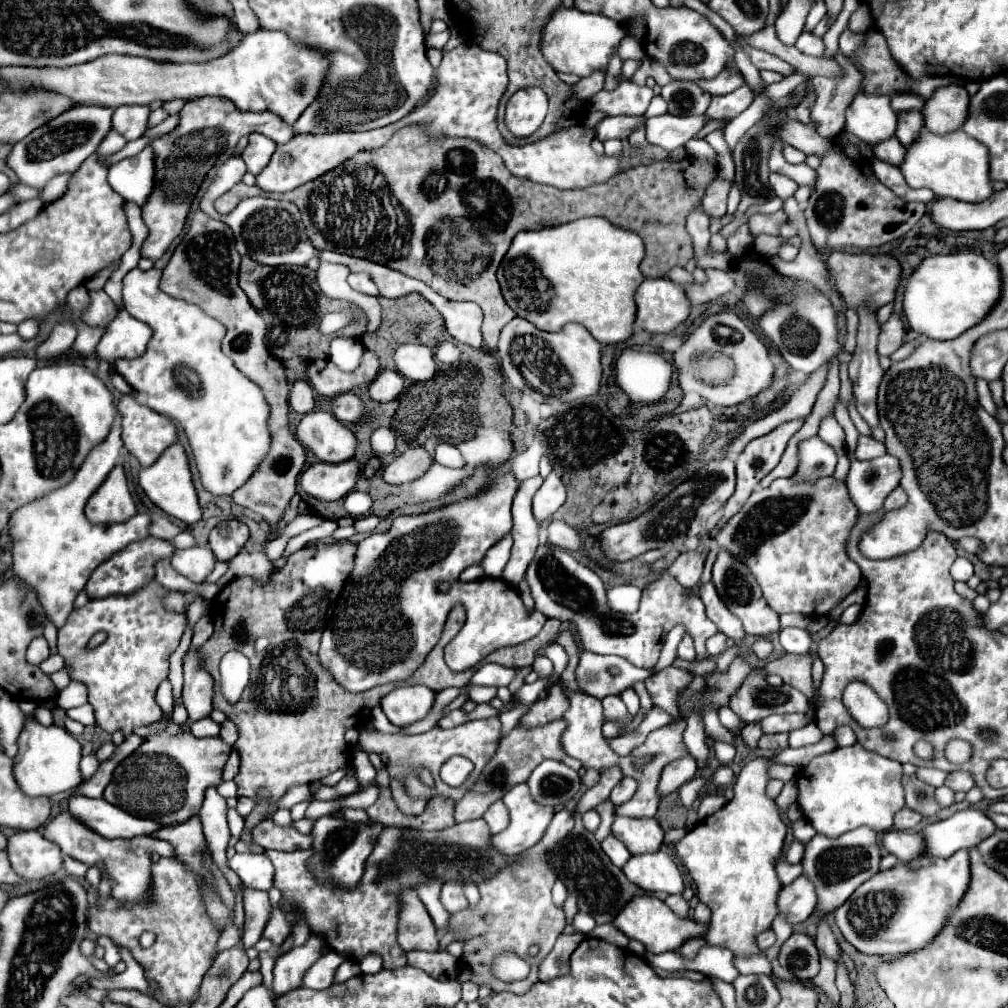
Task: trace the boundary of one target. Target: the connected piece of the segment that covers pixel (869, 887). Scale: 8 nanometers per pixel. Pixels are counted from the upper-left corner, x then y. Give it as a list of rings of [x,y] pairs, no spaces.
[[[959,850],[951,858],[921,858],[919,862],[913,860],[911,864],[897,864],[895,868],[877,872],[867,882],[863,882],[851,894],[851,898],[835,910],[835,922],[845,940],[863,954],[895,956],[903,952],[915,952],[923,946],[929,946],[943,928],[943,924],[947,924],[947,918],[951,918],[955,906],[959,906],[963,894],[967,894],[969,880],[969,850]]]

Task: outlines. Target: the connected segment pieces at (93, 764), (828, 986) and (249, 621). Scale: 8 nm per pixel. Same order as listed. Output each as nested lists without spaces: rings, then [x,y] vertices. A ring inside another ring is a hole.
[[[95,754],[83,756],[83,760],[81,760],[81,782],[79,782],[79,786],[85,784],[97,772],[97,768],[99,768],[99,760],[95,758]]]
[[[821,958],[821,972],[811,980],[811,984],[825,992],[835,1006],[839,1004],[839,990],[835,986],[835,962],[831,958]]]
[[[333,542],[333,544],[309,544],[301,550],[297,550],[295,554],[289,556],[287,564],[277,570],[273,574],[273,580],[267,586],[259,586],[255,580],[251,578],[237,578],[233,582],[229,582],[213,600],[211,604],[211,618],[215,624],[215,632],[213,636],[207,640],[201,647],[200,653],[202,663],[205,670],[213,676],[215,682],[215,696],[213,696],[213,708],[225,712],[225,716],[235,722],[235,726],[239,728],[239,738],[233,744],[233,748],[239,752],[241,756],[241,768],[239,774],[233,778],[237,784],[237,794],[239,796],[247,796],[247,794],[255,794],[259,788],[269,788],[270,796],[266,803],[260,802],[255,809],[258,812],[266,812],[266,817],[247,817],[245,819],[245,827],[241,833],[241,840],[246,844],[252,844],[253,839],[251,830],[267,818],[267,814],[273,812],[273,808],[277,806],[279,794],[285,794],[291,786],[295,784],[311,784],[317,778],[325,778],[327,774],[339,770],[341,766],[349,764],[349,746],[343,740],[343,734],[347,728],[359,728],[363,724],[369,722],[371,718],[371,710],[381,702],[383,696],[387,696],[393,686],[415,686],[415,684],[423,684],[435,692],[441,692],[449,686],[457,686],[463,688],[466,686],[475,670],[469,669],[464,672],[453,672],[449,670],[449,666],[445,664],[443,657],[444,648],[457,636],[466,620],[466,612],[461,606],[455,606],[455,610],[451,610],[449,618],[445,623],[442,636],[437,642],[437,646],[429,652],[425,664],[407,680],[407,682],[393,682],[393,684],[385,684],[385,686],[377,686],[373,690],[367,690],[363,694],[351,694],[345,688],[341,688],[335,678],[319,664],[317,658],[317,650],[319,650],[319,640],[321,640],[321,632],[329,622],[329,612],[333,612],[333,606],[337,602],[337,596],[343,588],[343,582],[347,580],[349,572],[353,570],[353,554],[355,554],[355,544],[351,542]],[[259,636],[267,636],[269,638],[269,650],[267,652],[255,652],[253,642]],[[293,648],[293,652],[297,652],[297,662],[307,668],[309,672],[309,684],[307,684],[307,698],[289,698],[289,656],[287,650]],[[229,650],[239,650],[241,654],[245,654],[251,660],[251,680],[247,684],[247,688],[243,690],[241,700],[231,706],[229,702],[225,702],[223,694],[221,694],[221,683],[219,673],[219,660],[223,654],[227,654]]]

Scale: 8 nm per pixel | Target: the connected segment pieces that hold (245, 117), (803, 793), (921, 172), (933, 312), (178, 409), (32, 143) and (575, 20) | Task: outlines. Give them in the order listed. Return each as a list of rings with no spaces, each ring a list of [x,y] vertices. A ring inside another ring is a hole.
[[[197,98],[189,100],[181,108],[179,124],[173,132],[151,142],[151,148],[155,152],[155,186],[147,202],[143,204],[145,226],[149,228],[149,234],[141,246],[141,258],[151,258],[151,260],[161,258],[165,250],[171,246],[171,242],[183,232],[193,194],[197,194],[203,178],[215,166],[217,156],[225,148],[235,148],[239,138],[247,136],[247,126],[251,126],[251,132],[255,132],[255,126],[261,126],[259,134],[265,134],[275,144],[285,144],[293,136],[293,128],[287,126],[273,112],[241,112],[227,98]],[[261,116],[267,116],[267,122],[263,122],[263,126],[261,126]]]
[[[853,744],[821,754],[803,768],[797,782],[797,802],[811,826],[829,838],[837,838],[859,826],[869,826],[881,834],[893,826],[895,812],[905,806],[901,776],[899,762]]]
[[[923,130],[915,144],[907,148],[907,158],[899,168],[911,188],[931,188],[939,198],[947,196],[963,202],[977,202],[975,198],[979,198],[983,202],[991,198],[991,192],[995,192],[989,178],[987,146],[961,130],[943,136]]]
[[[959,252],[947,256],[929,256],[911,274],[905,294],[903,312],[911,330],[935,340],[957,338],[971,326],[977,326],[991,306],[1001,298],[1001,268],[981,254]]]
[[[133,268],[127,272],[123,280],[123,302],[125,310],[131,316],[137,316],[143,324],[151,326],[153,336],[151,344],[147,344],[147,352],[133,360],[115,360],[113,368],[129,382],[131,388],[135,388],[145,398],[145,404],[153,408],[155,412],[169,416],[177,420],[193,448],[193,456],[197,460],[197,468],[201,474],[201,482],[205,490],[209,490],[215,496],[231,496],[239,486],[255,474],[259,468],[259,462],[267,456],[267,450],[271,446],[271,432],[269,432],[269,404],[263,396],[261,386],[251,382],[247,376],[243,376],[221,350],[221,340],[225,334],[225,326],[217,322],[215,318],[207,316],[197,304],[189,304],[185,300],[177,300],[169,294],[165,294],[159,288],[161,282],[161,270],[151,268],[147,272]]]
[[[87,104],[75,106],[17,142],[7,156],[7,166],[19,176],[21,184],[43,188],[51,178],[65,172],[75,172],[83,164],[83,160],[97,150],[99,142],[111,130],[111,116],[111,108]]]
[[[561,6],[555,10],[555,14],[549,18],[549,22],[543,30],[541,52],[557,72],[591,76],[597,70],[601,70],[601,72],[607,70],[609,58],[617,52],[617,48],[625,36],[627,36],[625,28],[615,20],[603,18],[601,14],[585,14],[585,12],[579,12],[577,8],[569,10],[569,8]]]

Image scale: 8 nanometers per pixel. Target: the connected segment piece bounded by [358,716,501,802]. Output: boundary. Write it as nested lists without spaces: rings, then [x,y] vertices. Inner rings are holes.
[[[495,716],[495,718],[487,718],[487,720],[471,720],[471,722],[465,722],[465,724],[457,726],[457,728],[453,728],[453,730],[441,730],[439,726],[435,726],[433,730],[429,730],[425,734],[409,736],[401,733],[387,734],[375,730],[361,734],[358,744],[368,753],[385,753],[387,755],[387,772],[389,772],[389,776],[391,778],[395,778],[395,776],[403,778],[403,786],[405,786],[405,792],[409,796],[423,798],[423,800],[429,800],[433,796],[447,796],[447,798],[457,802],[459,798],[463,798],[463,794],[467,794],[471,790],[471,786],[475,786],[479,774],[483,772],[483,766],[487,766],[489,758],[495,756],[495,750],[499,748],[499,736],[501,736],[501,720]],[[451,756],[465,756],[475,764],[475,770],[471,772],[469,780],[459,788],[451,788],[439,778],[439,768]],[[415,766],[425,766],[425,768],[431,770],[431,774],[435,778],[433,788],[429,788],[429,786],[425,786],[425,784],[421,784],[417,780],[417,776],[413,774]]]

